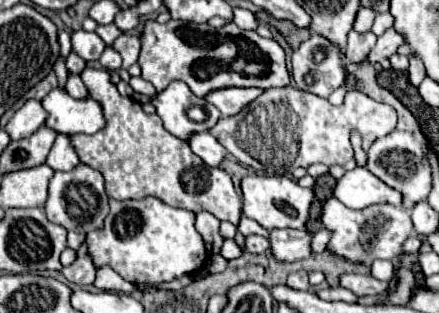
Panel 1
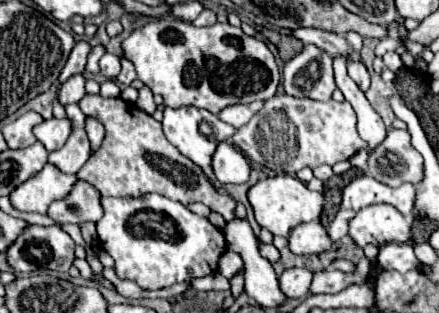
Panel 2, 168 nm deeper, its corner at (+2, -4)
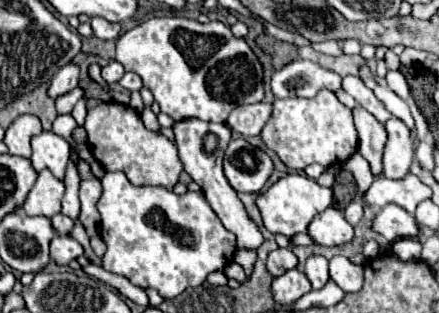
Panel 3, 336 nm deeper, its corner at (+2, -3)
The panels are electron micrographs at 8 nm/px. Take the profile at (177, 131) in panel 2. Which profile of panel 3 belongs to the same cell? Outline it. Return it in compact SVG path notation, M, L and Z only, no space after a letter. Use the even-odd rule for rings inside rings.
M182 119L182 121L174 121L172 125L172 131L174 131L174 139L176 139L176 147L178 147L178 155L180 155L180 161L184 163L188 175L192 177L192 181L196 181L210 207L214 209L214 213L220 217L222 225L234 233L236 237L236 249L250 249L250 251L256 251L260 245L262 245L262 233L258 229L258 225L250 219L244 203L238 199L236 191L230 187L230 183L226 183L226 177L222 173L222 157L224 157L224 151L232 139L232 131L224 125L224 123L206 123L206 121L200 121L200 119ZM206 133L214 133L218 135L218 145L214 151L206 151L204 147L204 135Z

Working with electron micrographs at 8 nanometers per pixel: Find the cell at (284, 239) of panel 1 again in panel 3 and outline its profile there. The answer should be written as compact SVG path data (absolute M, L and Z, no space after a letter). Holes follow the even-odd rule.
M328 207L312 219L308 225L308 235L320 247L336 247L348 243L354 237L354 231L352 225L346 223L342 211Z

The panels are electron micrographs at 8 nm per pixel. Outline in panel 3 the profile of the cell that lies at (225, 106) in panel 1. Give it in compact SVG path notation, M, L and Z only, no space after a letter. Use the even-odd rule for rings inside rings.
M264 101L252 103L252 105L242 105L242 107L236 107L228 115L226 123L242 135L260 135L270 113L272 113L272 105L264 103Z

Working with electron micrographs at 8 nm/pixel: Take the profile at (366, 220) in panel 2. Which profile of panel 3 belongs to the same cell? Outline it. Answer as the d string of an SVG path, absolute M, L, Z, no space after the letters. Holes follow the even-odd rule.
M384 205L376 211L372 219L372 231L382 235L386 241L396 241L404 237L416 237L418 227L414 215L398 205Z

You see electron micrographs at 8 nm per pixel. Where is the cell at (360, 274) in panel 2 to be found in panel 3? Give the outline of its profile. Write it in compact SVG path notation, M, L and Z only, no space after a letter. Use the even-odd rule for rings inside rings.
M308 257L304 263L304 273L312 283L312 289L322 289L328 283L328 259L324 257Z

